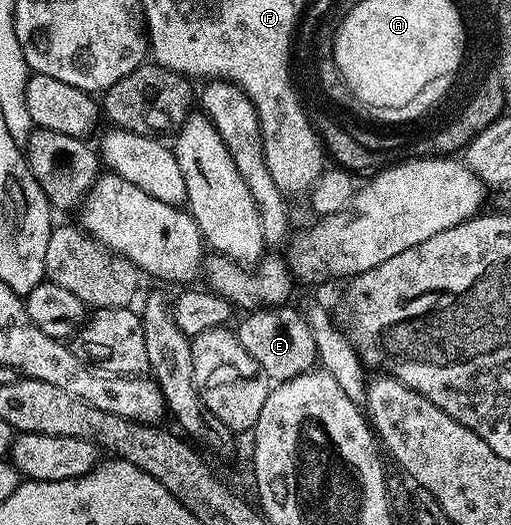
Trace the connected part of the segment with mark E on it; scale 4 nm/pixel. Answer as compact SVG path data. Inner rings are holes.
M281 304L275 308L257 308L244 316L248 318L242 319L240 327L235 327L234 330L236 339L242 344L242 348L246 348L246 352L250 352L250 356L254 356L254 360L262 368L264 375L276 384L290 380L299 374L305 374L307 370L313 369L317 365L314 336L310 332L305 315L291 310L290 307L291 305Z

